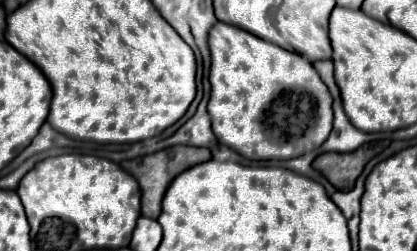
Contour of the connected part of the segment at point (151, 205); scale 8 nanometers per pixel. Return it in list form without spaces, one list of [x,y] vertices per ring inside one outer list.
[[[174,146],[174,148],[166,148],[166,150],[160,150],[160,152],[154,152],[154,154],[148,154],[148,156],[142,156],[142,158],[134,158],[134,160],[126,160],[122,162],[120,166],[132,174],[138,184],[140,184],[140,190],[142,190],[142,216],[150,216],[150,218],[158,218],[160,216],[160,202],[162,202],[162,196],[166,192],[166,188],[170,186],[170,182],[180,174],[184,172],[186,168],[192,168],[196,164],[202,164],[202,162],[208,162],[212,156],[210,156],[210,150],[208,148],[192,148],[192,146]]]

